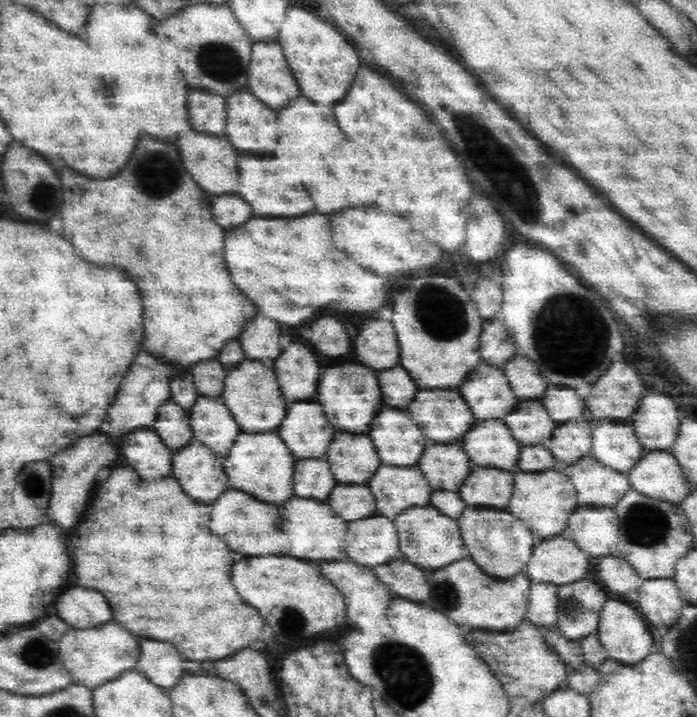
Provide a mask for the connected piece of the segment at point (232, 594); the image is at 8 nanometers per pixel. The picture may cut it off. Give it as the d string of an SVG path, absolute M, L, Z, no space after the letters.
M125 464L111 469L108 478L95 486L98 489L98 494L92 495L92 504L90 504L92 520L108 520L110 518L110 520L116 520L116 522L78 522L80 524L76 526L76 534L80 534L84 538L78 538L78 548L74 550L74 576L76 576L76 582L80 586L84 586L84 588L98 588L108 598L108 602L112 604L116 622L122 624L126 630L132 630L132 632L136 632L140 636L152 636L156 640L166 640L166 642L174 644L178 648L178 652L182 654L183 661L188 658L188 660L202 662L202 660L222 660L226 656L234 656L236 652L240 652L242 648L248 648L254 640L258 640L260 628L264 628L264 622L262 622L262 618L260 618L260 614L256 610L250 610L250 606L242 606L242 600L236 594L236 586L232 582L232 568L234 568L234 564L238 561L234 561L234 558L232 558L232 550L226 546L226 542L222 542L222 538L214 536L210 526L208 526L212 506L210 504L194 502L186 494L178 479L172 474L158 479L162 480L162 482L146 482L146 480L130 465Z

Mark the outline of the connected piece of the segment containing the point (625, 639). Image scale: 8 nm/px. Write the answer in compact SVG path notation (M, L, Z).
M608 597L600 610L595 636L598 638L599 645L606 652L607 658L621 663L634 664L641 661L646 654L650 654L655 649L653 637L646 623L639 616L639 612L624 602L608 600Z

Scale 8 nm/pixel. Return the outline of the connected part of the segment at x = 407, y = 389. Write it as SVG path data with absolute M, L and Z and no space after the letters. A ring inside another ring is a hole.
M392 367L378 372L381 388L385 395L385 404L407 411L408 404L414 400L420 388L404 367Z

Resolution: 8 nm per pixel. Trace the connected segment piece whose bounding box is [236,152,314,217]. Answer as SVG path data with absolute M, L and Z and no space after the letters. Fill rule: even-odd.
M243 152L242 162L238 162L238 194L246 196L248 202L254 206L256 214L266 217L296 216L296 214L310 214L314 210L312 198L306 194L306 190L294 190L294 186L286 186L286 182L278 182L278 174L270 174L270 166L274 168L274 162L258 162L260 158L270 157L270 152ZM262 166L262 170L256 172L256 168ZM256 190L256 192L254 192Z

